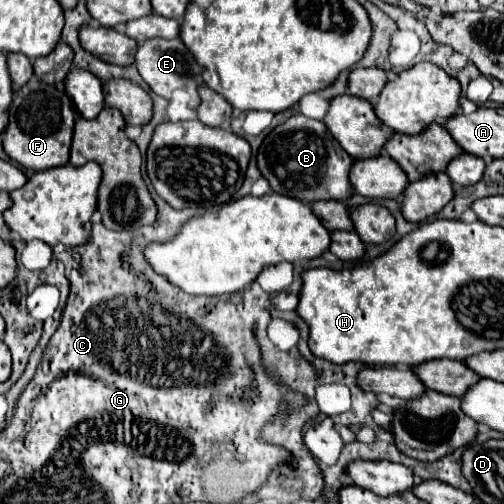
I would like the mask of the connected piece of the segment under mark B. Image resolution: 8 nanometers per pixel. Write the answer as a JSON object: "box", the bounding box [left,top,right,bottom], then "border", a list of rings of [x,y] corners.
{"box":[256,114,352,204],"border":[[[302,114],[290,116],[282,126],[278,124],[264,138],[258,148],[256,162],[274,192],[292,196],[306,204],[330,198],[344,200],[352,188],[348,180],[352,158],[344,152],[344,148],[320,120],[312,120]]]}

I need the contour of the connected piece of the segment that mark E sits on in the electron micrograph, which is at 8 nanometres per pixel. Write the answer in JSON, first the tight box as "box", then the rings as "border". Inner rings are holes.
{"box":[134,38,202,108],"border":[[[152,38],[152,40],[146,40],[142,44],[138,44],[138,50],[136,50],[136,56],[134,56],[134,64],[142,76],[142,80],[162,98],[170,98],[172,92],[176,88],[182,88],[190,94],[190,102],[188,106],[190,108],[198,108],[200,104],[200,96],[198,96],[198,82],[202,80],[202,68],[198,66],[198,62],[194,60],[192,52],[184,46],[184,42],[180,38],[172,38],[172,40],[166,40],[166,38]]]}

